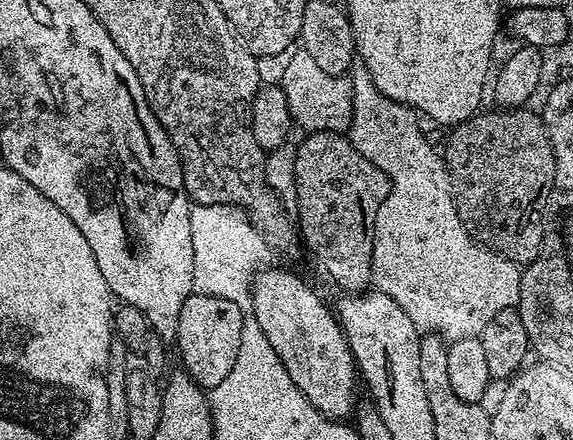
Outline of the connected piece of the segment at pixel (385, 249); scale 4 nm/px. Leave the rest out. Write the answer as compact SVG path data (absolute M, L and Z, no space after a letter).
M362 65L352 66L349 78L351 80L351 92L353 93L353 113L351 114L351 125L349 128L351 143L357 149L357 153L361 153L361 157L373 161L373 165L377 165L377 169L381 169L391 178L391 192L385 197L385 201L379 208L374 221L374 249L371 261L371 276L374 286L378 290L384 291L389 297L393 297L397 301L397 305L401 305L401 309L405 309L405 313L409 313L409 321L413 321L413 325L419 328L420 332L439 335L444 341L474 339L485 329L485 325L489 325L489 321L493 321L493 317L497 317L497 313L514 308L518 304L520 268L508 259L504 259L502 255L497 255L483 246L483 244L478 243L463 228L463 222L457 213L455 202L451 196L451 182L449 181L447 165L444 163L443 156L437 150L437 147L434 147L423 136L423 131L419 128L420 116L403 103L398 103L389 97L385 97L385 93L381 93L381 89L377 89L377 85L373 85L373 77L367 72L366 67Z

